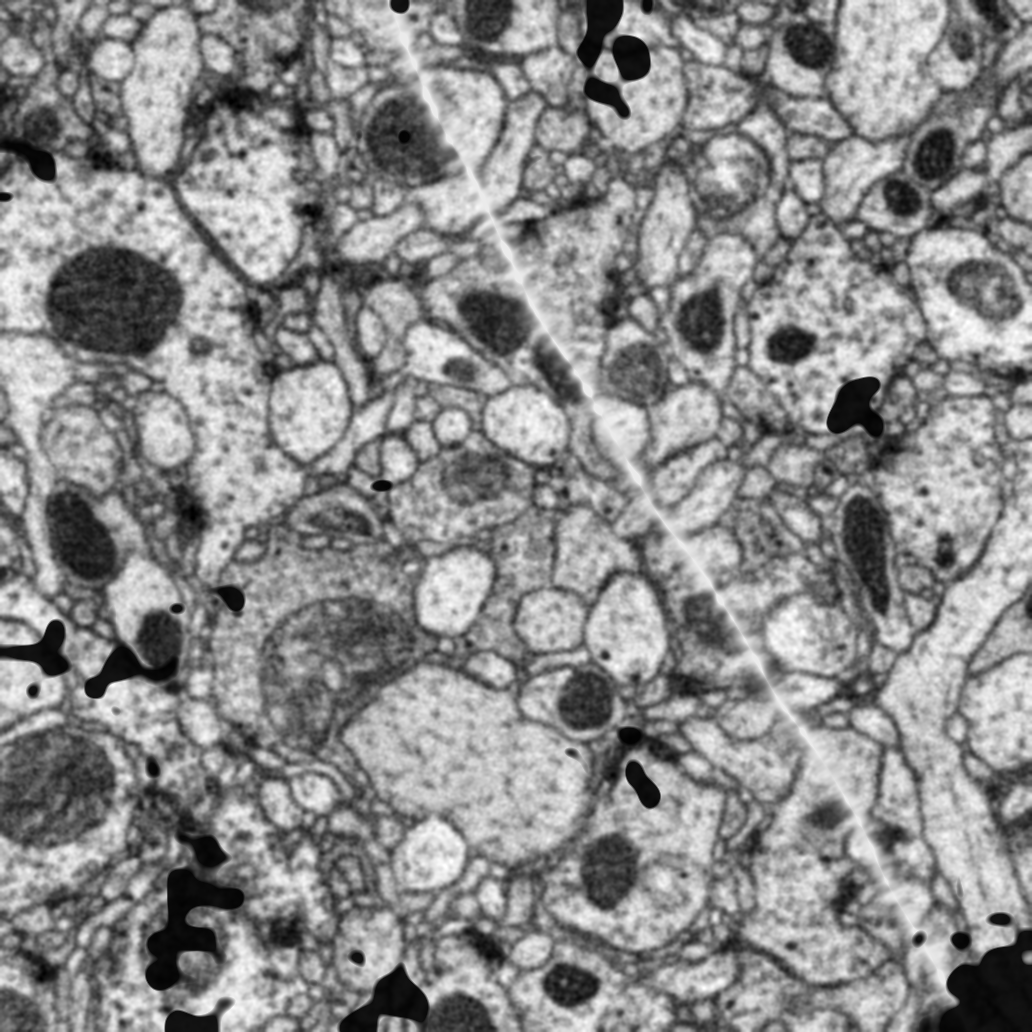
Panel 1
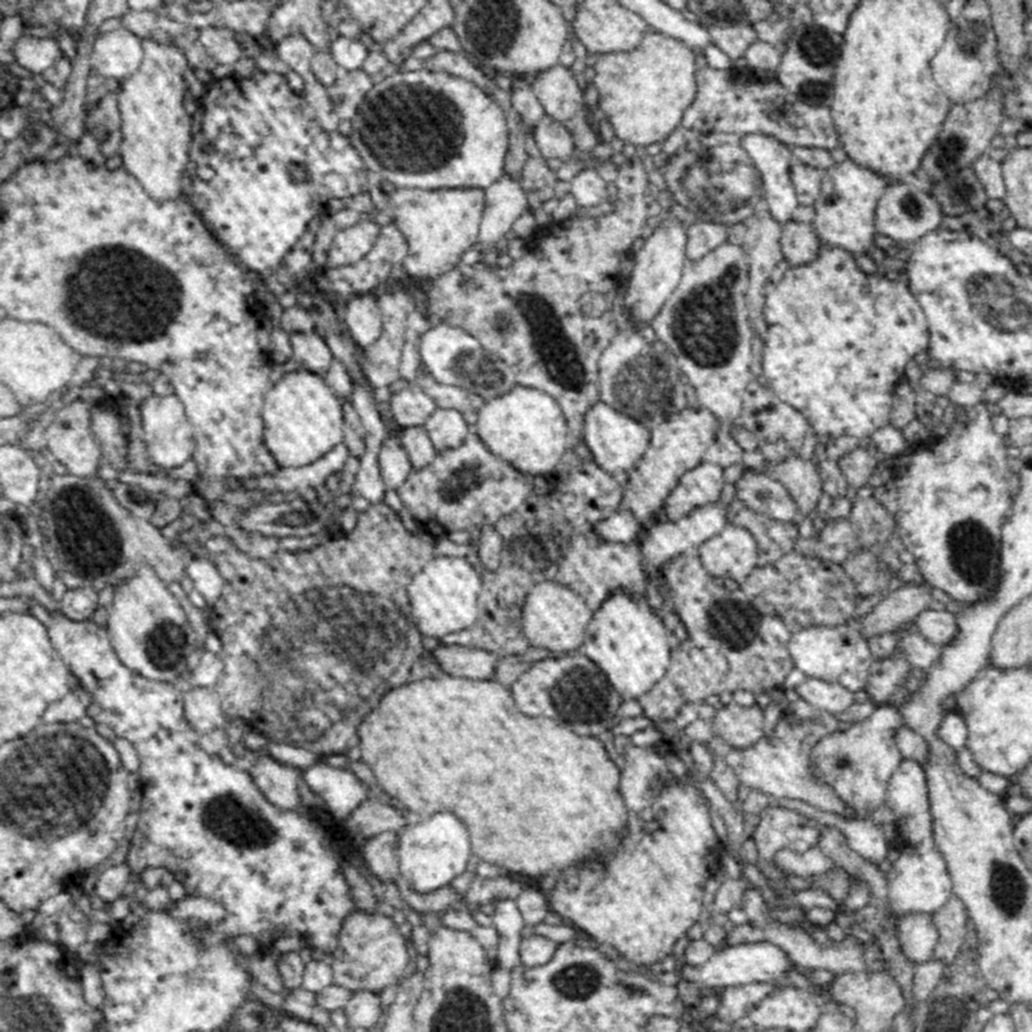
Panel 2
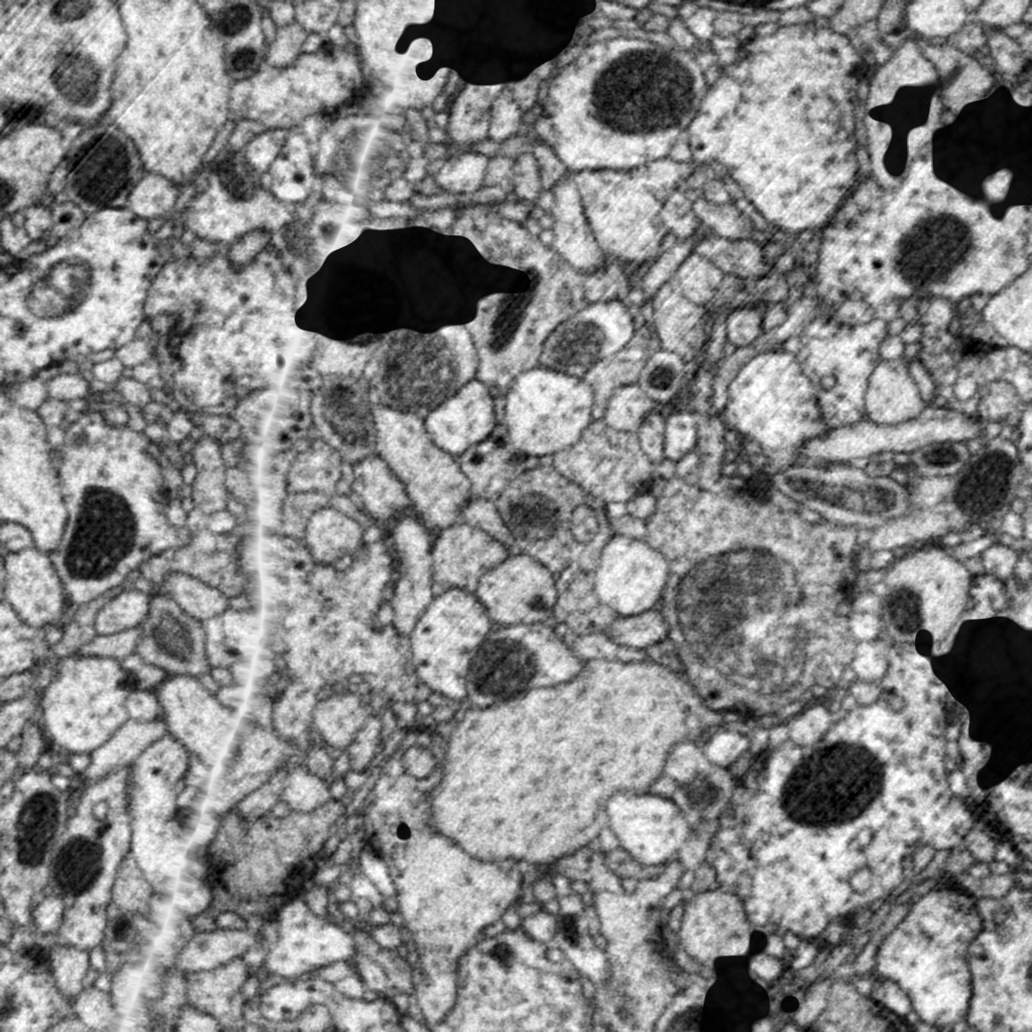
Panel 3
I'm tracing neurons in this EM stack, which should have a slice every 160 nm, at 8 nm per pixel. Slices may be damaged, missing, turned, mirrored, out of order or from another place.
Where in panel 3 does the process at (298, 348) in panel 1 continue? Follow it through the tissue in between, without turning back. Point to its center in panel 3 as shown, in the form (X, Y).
(743, 325)

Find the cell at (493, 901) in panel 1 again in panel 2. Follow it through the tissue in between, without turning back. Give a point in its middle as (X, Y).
(507, 919)

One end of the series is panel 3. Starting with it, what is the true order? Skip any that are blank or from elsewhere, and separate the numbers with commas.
3, 2, 1

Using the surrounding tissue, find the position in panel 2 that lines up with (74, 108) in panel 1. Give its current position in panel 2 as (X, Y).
(71, 103)

